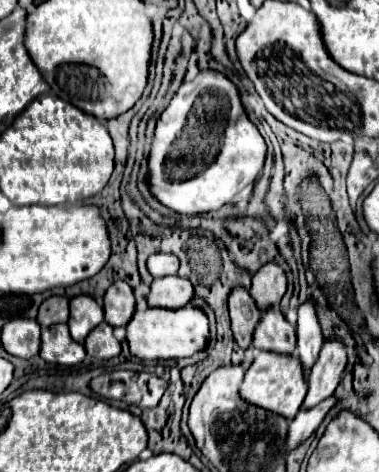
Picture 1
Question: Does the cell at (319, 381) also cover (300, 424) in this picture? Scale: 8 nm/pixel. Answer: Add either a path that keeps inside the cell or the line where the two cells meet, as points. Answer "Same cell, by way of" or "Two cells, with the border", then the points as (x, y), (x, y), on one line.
Two cells, with the border (301, 409), (309, 410), (315, 408), (318, 404), (320, 404), (320, 402), (323, 402), (324, 400), (326, 400), (326, 398), (332, 397), (334, 395)

